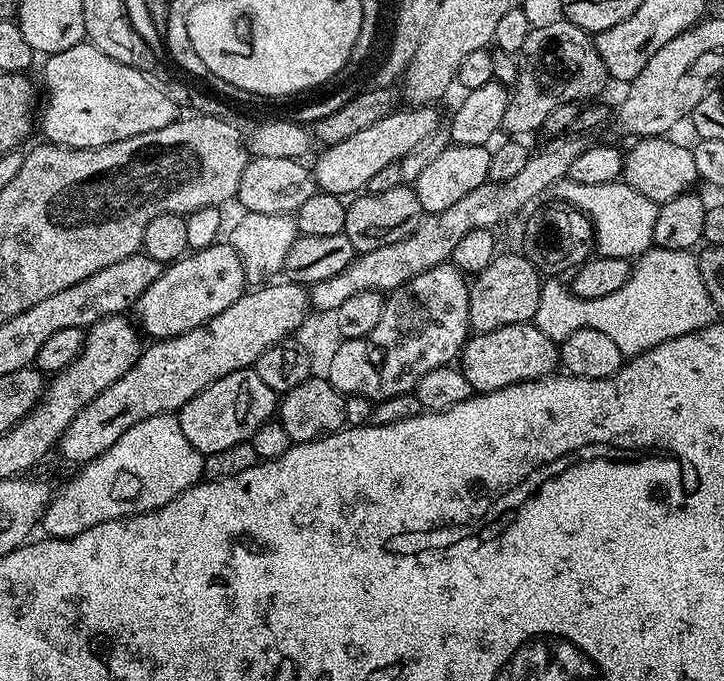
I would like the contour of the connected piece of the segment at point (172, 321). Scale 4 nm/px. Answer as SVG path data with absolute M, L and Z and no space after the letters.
M217 242L189 251L167 265L136 300L135 319L145 337L152 336L148 338L153 341L165 340L210 322L214 314L222 314L226 306L234 306L245 291L246 277L238 254L231 243Z

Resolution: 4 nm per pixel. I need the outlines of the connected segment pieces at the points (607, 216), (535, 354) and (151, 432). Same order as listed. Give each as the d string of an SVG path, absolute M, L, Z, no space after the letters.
M562 179L554 185L555 199L572 204L588 215L592 224L594 248L599 255L610 258L639 258L653 247L654 222L660 216L657 204L646 194L638 194L630 185L620 180L611 180L598 186L586 186L570 179Z
M535 323L511 324L498 330L469 335L460 349L458 367L466 374L473 393L493 392L524 380L538 380L553 375L558 368L558 344L547 331L535 328Z
M163 412L157 416L151 416L146 418L142 422L134 422L134 426L130 426L120 438L108 450L106 450L98 458L89 460L87 464L83 465L79 469L80 472L60 493L53 495L48 501L48 507L44 509L42 517L42 528L45 528L47 535L52 538L67 538L69 536L77 536L82 534L82 530L86 530L90 526L98 526L102 522L107 520L120 520L124 516L137 516L143 512L153 512L156 508L166 506L174 498L178 498L178 494L182 494L188 488L194 487L195 484L201 483L202 477L204 476L204 453L198 451L194 446L190 446L190 438L186 438L186 434L182 434L182 426L180 425L179 415Z

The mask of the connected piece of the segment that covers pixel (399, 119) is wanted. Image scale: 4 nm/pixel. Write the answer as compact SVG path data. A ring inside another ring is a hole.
M404 106L401 112L400 109L393 110L390 114L386 114L386 118L378 118L373 125L360 130L356 134L351 134L348 138L344 138L342 142L327 145L322 151L324 153L316 160L316 168L314 164L314 179L317 189L341 198L347 197L347 192L356 194L367 189L370 178L374 178L374 174L378 174L378 170L384 170L390 164L400 164L403 161L403 156L410 155L435 130L436 112L434 109L435 107L432 106Z

